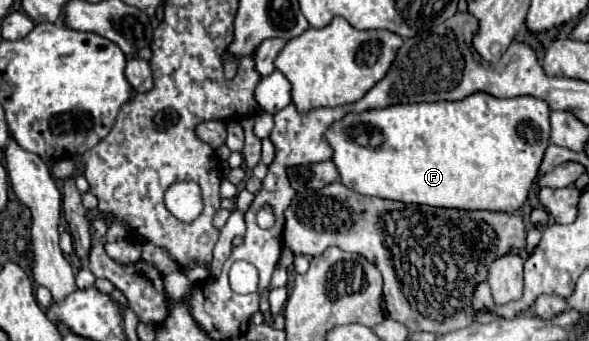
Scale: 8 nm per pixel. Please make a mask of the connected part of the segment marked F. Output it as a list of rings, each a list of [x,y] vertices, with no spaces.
[[[472,93],[460,101],[434,101],[434,103],[406,103],[406,105],[388,105],[384,109],[368,109],[362,113],[346,113],[340,121],[334,121],[326,133],[324,141],[332,147],[332,161],[340,173],[340,181],[356,189],[362,195],[374,195],[382,199],[394,199],[402,203],[418,203],[418,205],[432,205],[432,207],[464,207],[464,209],[480,209],[492,207],[492,211],[518,211],[528,197],[532,183],[536,181],[538,167],[542,163],[542,155],[548,143],[548,119],[550,109],[542,99],[536,97],[512,97],[512,99],[498,99],[490,93]]]

